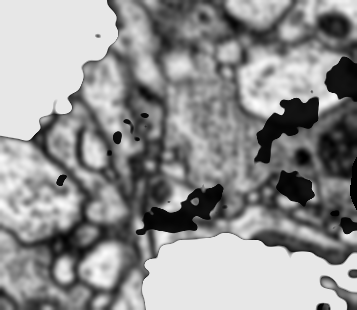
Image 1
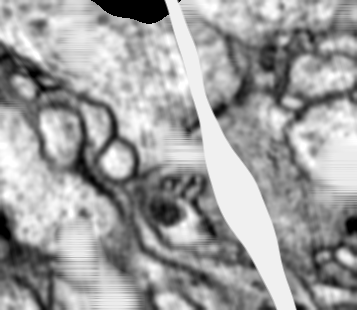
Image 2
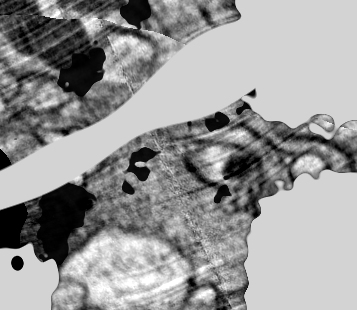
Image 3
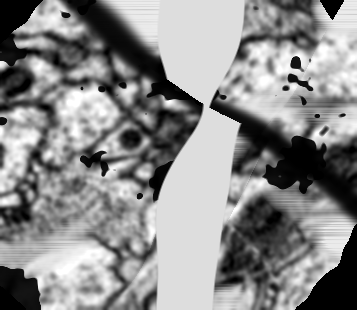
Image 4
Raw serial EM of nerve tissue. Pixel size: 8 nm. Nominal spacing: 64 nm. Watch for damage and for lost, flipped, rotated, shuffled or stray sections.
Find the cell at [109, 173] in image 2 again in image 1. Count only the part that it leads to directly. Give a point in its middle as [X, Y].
[94, 153]

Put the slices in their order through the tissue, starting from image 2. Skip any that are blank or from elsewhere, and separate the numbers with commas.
2, 3, 1, 4

